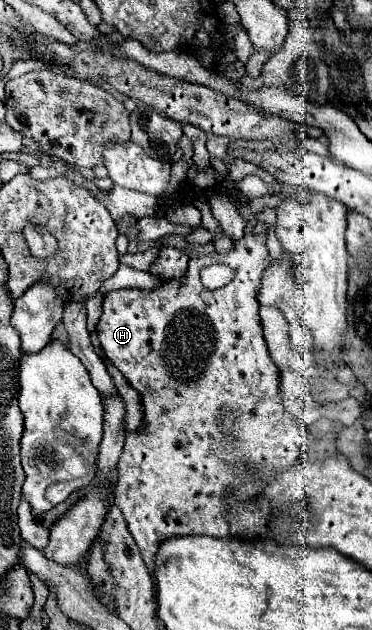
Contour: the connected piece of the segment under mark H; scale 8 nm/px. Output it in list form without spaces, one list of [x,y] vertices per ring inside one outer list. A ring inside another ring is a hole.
[[[247,230],[245,236],[233,244],[235,248],[229,254],[213,252],[211,256],[191,258],[189,270],[183,278],[167,280],[153,292],[133,288],[115,290],[109,292],[103,300],[103,314],[97,324],[101,350],[127,378],[127,382],[141,394],[145,412],[145,428],[127,432],[125,448],[117,466],[119,480],[113,496],[115,504],[119,504],[123,510],[129,532],[133,534],[151,574],[155,568],[157,544],[169,536],[229,536],[231,510],[225,496],[233,494],[233,498],[241,502],[257,496],[263,488],[261,480],[253,480],[247,474],[243,476],[243,472],[233,466],[235,462],[251,460],[259,466],[265,466],[265,474],[273,474],[279,468],[295,464],[301,454],[303,424],[293,420],[283,410],[279,370],[271,362],[259,322],[257,290],[261,284],[261,274],[269,262],[265,238],[267,232],[255,236]],[[207,264],[225,264],[235,272],[235,278],[219,290],[207,290],[199,280],[199,272]],[[219,408],[239,410],[235,420],[235,446],[227,446],[215,424],[215,414]]]

